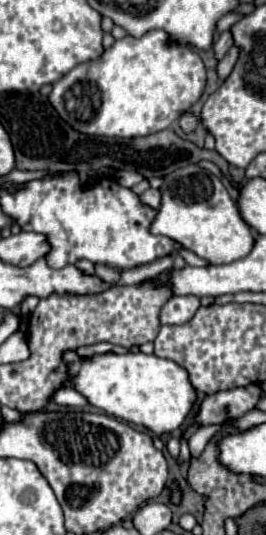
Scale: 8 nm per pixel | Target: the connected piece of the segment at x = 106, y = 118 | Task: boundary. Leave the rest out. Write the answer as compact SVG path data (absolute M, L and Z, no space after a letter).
M150 30L140 38L124 36L100 58L88 60L62 76L48 96L58 116L80 134L136 138L166 130L202 94L206 68L190 48L172 40L164 30Z

